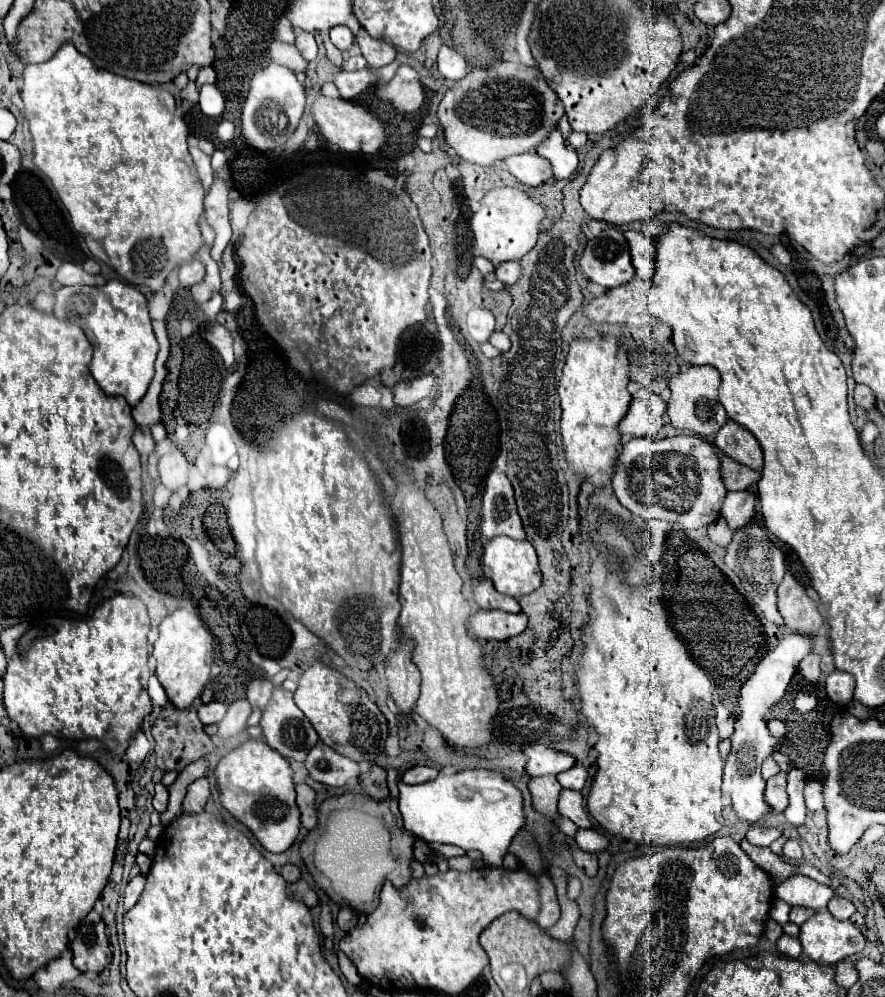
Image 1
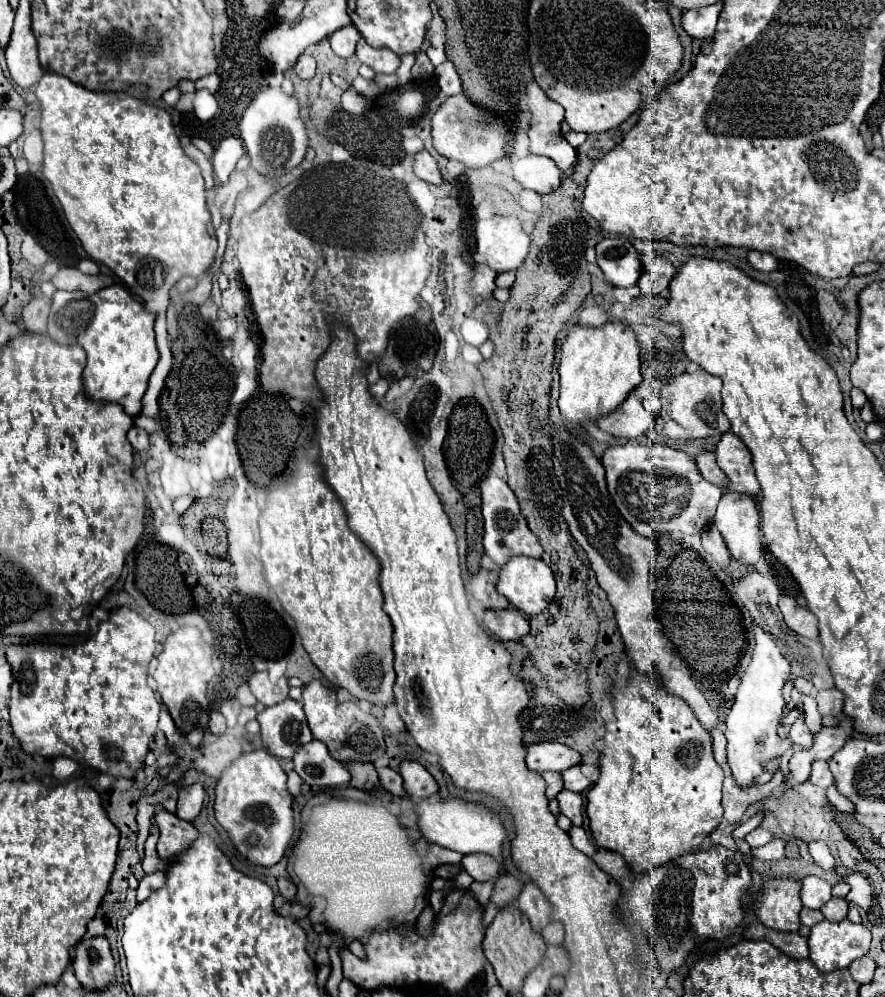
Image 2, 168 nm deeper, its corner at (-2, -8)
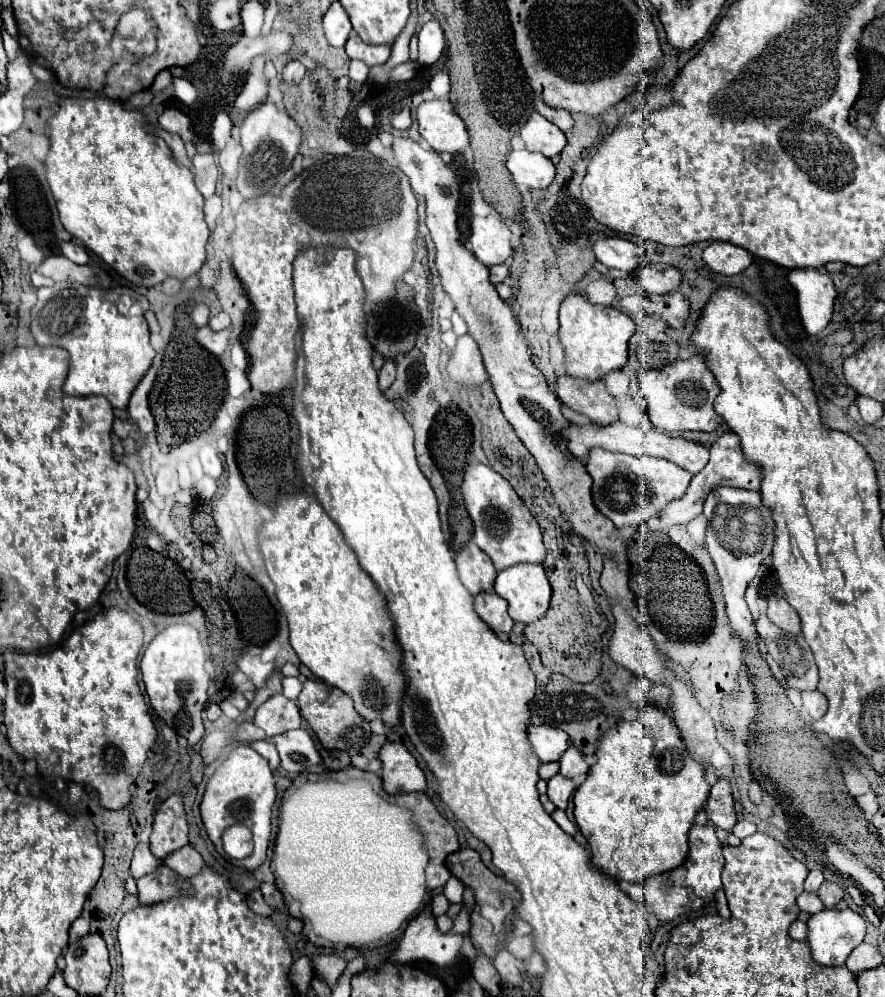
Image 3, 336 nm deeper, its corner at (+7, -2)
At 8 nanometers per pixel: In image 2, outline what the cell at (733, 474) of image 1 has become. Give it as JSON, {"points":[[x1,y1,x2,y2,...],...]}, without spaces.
{"points":[[706,451,706,453,700,453,696,455,696,463,698,463,698,469,702,473,702,477,718,487,722,487,722,491,726,493,728,491,728,477,724,475,724,471,720,471,718,463,716,463,716,455]]}

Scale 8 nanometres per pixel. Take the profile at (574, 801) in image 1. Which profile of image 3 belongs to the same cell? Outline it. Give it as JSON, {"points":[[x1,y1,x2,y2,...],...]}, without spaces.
{"points":[[557,773,555,777,549,779,549,787,547,787,547,795,549,799,559,807,559,809,567,809,569,797,575,791,575,781,569,777,563,777,561,773]]}

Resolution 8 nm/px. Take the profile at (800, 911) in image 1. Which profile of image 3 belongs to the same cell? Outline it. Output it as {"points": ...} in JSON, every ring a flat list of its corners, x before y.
{"points":[[801,893,799,899,797,899,797,905,801,911,807,911,807,913,819,913,821,909,825,909,823,901,819,901,819,895,817,893]]}

